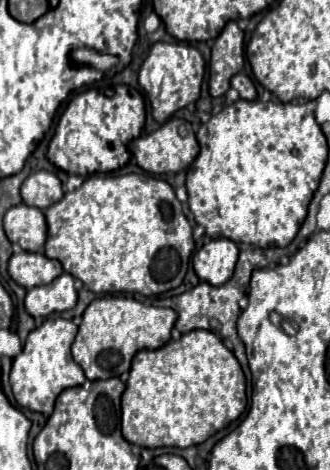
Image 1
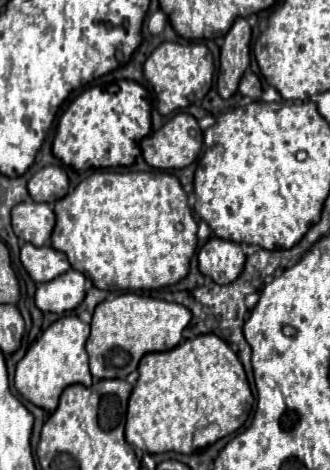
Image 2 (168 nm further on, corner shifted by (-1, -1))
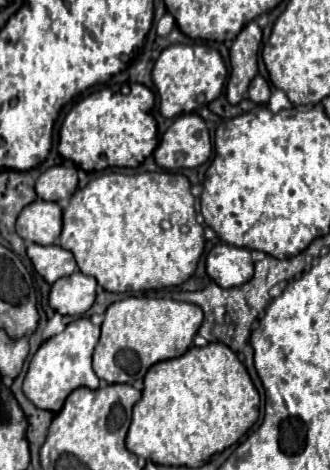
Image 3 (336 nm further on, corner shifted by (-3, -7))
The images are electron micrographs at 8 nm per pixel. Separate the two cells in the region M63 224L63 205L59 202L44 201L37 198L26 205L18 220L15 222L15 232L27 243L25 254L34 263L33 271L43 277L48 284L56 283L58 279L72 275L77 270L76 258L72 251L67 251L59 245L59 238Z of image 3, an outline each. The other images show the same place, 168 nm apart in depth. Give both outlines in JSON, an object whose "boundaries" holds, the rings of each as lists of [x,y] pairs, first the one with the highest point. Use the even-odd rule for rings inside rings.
{"boundaries":[[[[37,198],[22,209],[15,232],[27,244],[53,245],[59,242],[62,224],[62,203]]],[[[28,243],[25,254],[27,253],[30,261],[34,263],[33,271],[37,272],[50,285],[62,277],[72,275],[77,270],[76,258],[72,251],[63,249],[59,243],[53,245]]]]}

